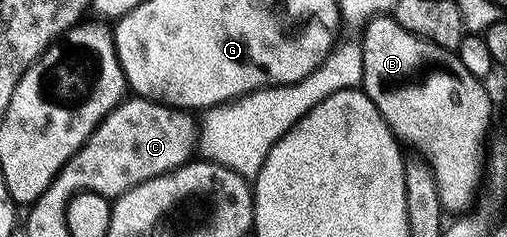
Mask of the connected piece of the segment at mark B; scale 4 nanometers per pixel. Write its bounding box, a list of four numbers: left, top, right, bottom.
[361,16,491,215]

